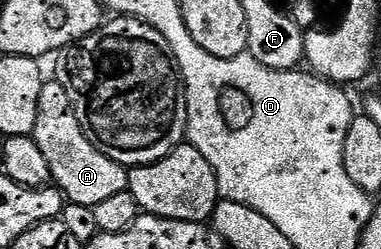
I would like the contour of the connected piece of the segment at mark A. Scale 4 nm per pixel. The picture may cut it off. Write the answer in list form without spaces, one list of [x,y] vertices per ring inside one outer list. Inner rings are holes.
[[[56,78],[46,79],[43,90],[39,90],[39,112],[32,137],[47,166],[51,166],[52,183],[68,203],[70,200],[85,210],[92,210],[99,206],[99,202],[112,198],[114,194],[129,191],[129,169],[107,158],[107,154],[103,154],[89,141],[83,126],[79,126],[79,118],[75,118],[67,90],[63,90]]]

